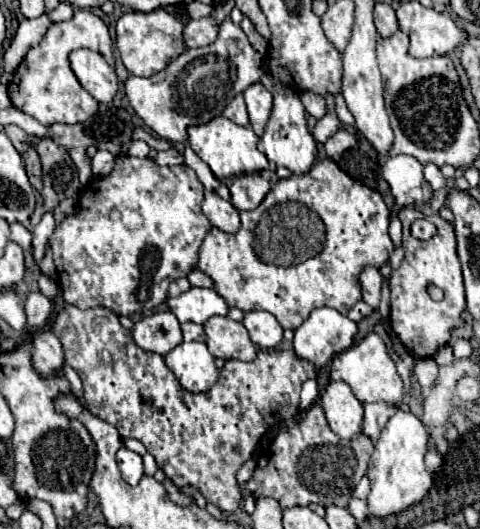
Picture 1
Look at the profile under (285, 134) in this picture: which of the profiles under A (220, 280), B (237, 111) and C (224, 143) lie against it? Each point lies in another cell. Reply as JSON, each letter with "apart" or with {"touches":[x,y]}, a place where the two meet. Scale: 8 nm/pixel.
{"A":{"touches":[306,171]},"B":"apart","C":{"touches":[261,151]}}

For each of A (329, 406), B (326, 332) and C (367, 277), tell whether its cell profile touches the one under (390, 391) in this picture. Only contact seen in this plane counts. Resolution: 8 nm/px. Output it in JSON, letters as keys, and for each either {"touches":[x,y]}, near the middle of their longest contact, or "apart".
{"A":{"touches":[349,387]},"B":{"touches":[340,353]},"C":"apart"}

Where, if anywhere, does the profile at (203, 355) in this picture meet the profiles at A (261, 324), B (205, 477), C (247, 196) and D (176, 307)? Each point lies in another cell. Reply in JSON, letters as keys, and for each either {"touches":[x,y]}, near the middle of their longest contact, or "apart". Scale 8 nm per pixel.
{"A":"apart","B":{"touches":[181,384]},"C":"apart","D":"apart"}

